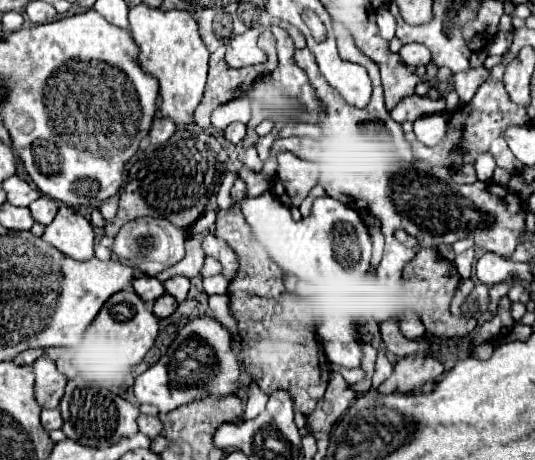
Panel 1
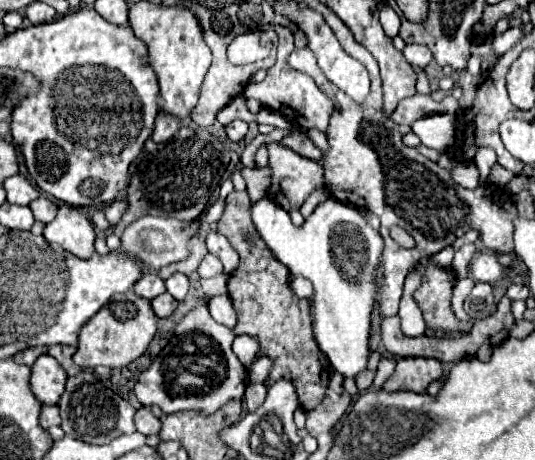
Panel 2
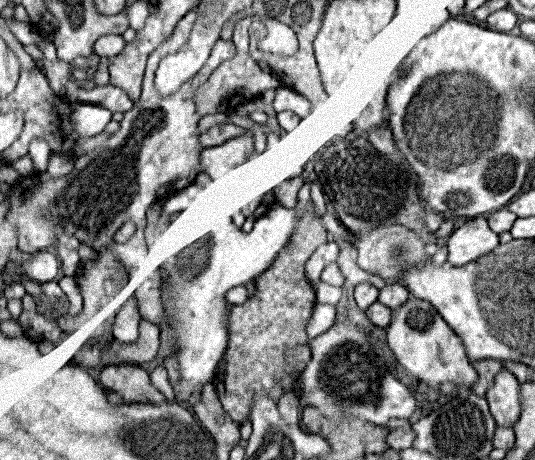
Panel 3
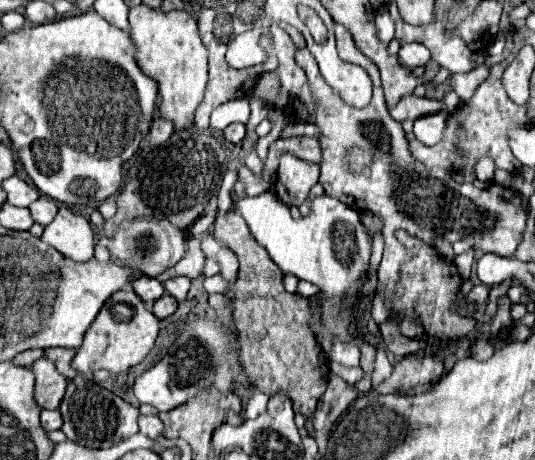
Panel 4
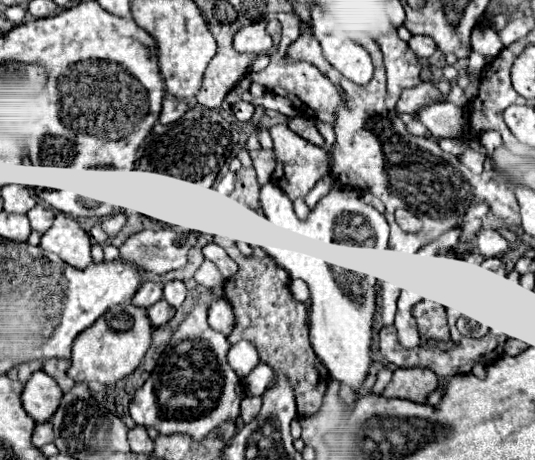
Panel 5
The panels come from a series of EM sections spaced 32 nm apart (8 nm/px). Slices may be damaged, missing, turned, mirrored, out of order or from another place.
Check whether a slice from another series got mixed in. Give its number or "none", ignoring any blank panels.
none

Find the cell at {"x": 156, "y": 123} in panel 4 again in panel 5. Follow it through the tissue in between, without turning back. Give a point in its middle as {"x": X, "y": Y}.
{"x": 174, "y": 108}

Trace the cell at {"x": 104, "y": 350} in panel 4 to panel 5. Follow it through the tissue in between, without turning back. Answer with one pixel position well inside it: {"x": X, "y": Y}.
{"x": 113, "y": 348}

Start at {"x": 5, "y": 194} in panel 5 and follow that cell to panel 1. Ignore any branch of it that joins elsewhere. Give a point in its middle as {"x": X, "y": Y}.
{"x": 20, "y": 193}

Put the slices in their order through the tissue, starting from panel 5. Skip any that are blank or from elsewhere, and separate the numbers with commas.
5, 2, 3, 1, 4

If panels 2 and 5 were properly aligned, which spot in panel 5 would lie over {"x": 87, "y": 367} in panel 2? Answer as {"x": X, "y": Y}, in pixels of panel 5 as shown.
{"x": 81, "y": 384}

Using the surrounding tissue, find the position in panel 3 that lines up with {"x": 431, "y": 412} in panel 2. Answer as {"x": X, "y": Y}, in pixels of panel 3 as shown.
{"x": 114, "y": 424}

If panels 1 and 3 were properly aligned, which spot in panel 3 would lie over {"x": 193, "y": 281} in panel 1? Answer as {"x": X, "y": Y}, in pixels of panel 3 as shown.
{"x": 350, "y": 290}

